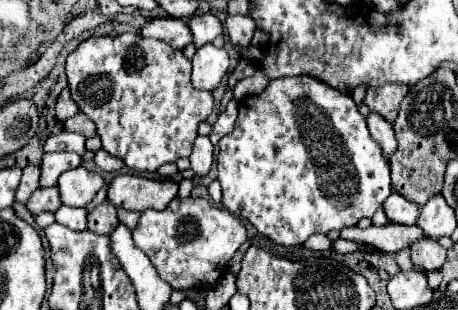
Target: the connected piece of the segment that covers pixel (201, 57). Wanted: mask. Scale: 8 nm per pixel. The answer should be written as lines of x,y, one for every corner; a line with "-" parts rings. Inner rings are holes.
213,44
201,46
193,56
191,84
199,90
213,90
229,70
229,54

